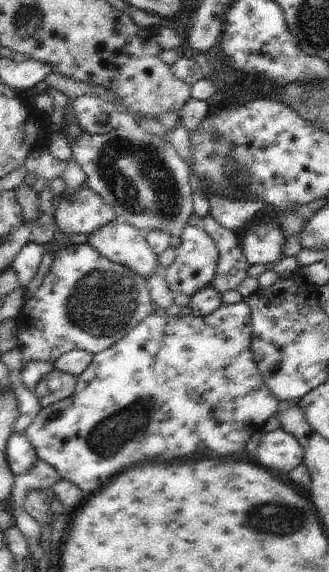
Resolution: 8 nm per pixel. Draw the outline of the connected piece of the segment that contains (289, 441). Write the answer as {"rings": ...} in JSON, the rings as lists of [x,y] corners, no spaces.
{"rings":[[[279,427],[263,435],[255,457],[261,466],[287,476],[304,462],[304,447],[295,436]]]}

